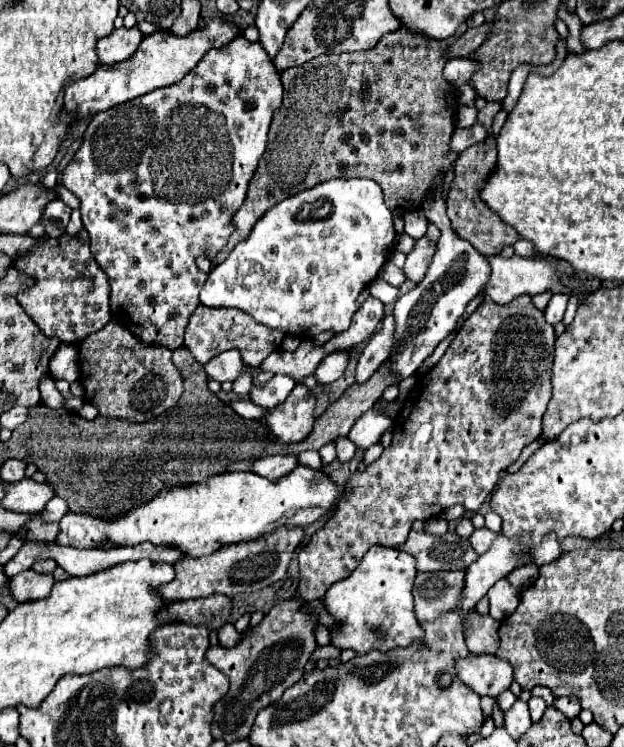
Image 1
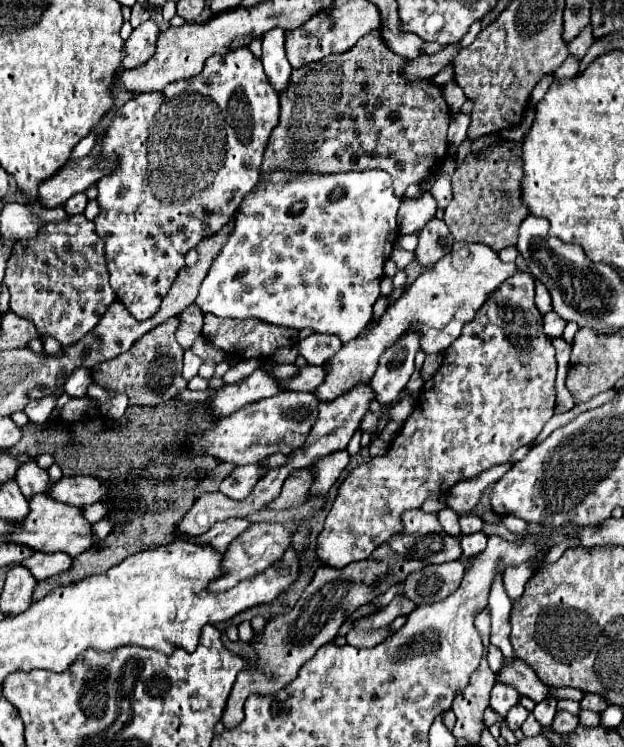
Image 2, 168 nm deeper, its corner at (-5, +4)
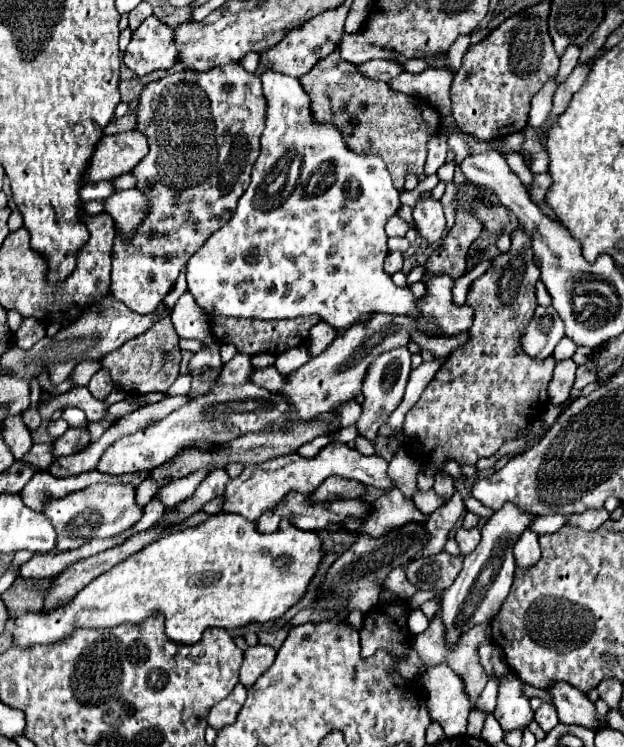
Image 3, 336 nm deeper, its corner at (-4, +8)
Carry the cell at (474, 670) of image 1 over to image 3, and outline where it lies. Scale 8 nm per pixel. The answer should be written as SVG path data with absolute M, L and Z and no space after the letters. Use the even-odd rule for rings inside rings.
M554 682L546 688L560 722L566 724L580 724L586 728L596 730L600 722L604 722L604 718L596 718L594 712L594 704L576 688L572 688L566 682Z

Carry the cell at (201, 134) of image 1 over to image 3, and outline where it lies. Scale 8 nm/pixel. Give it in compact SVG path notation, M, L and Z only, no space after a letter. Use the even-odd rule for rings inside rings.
M232 62L226 66L216 66L208 72L192 72L192 70L178 70L172 74L166 74L164 78L150 82L144 86L142 94L140 94L140 102L136 108L136 128L138 132L142 132L148 138L148 154L128 172L136 178L136 190L140 190L146 200L148 200L148 212L142 220L142 224L138 224L136 232L124 240L120 232L116 232L114 236L114 250L112 250L112 294L124 302L130 310L138 312L138 314L150 314L162 300L164 296L174 288L176 278L180 274L180 270L184 268L184 264L188 262L188 258L216 232L220 230L230 218L232 212L236 210L236 200L240 200L240 196L244 194L244 188L248 188L248 176L252 172L252 164L256 162L258 154L260 154L260 136L264 132L264 124L266 124L266 110L268 110L268 102L264 100L264 92L260 88L260 76L256 72L246 72L244 66L240 62Z

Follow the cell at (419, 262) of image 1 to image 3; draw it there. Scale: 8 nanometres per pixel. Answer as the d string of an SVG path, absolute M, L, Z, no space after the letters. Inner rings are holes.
M424 200L416 202L416 208L412 210L412 216L416 220L416 230L428 244L438 244L444 238L446 230L446 220L444 220L444 210L438 200Z

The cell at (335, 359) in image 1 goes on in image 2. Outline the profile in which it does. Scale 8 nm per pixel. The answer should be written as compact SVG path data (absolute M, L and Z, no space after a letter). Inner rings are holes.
M305 366L299 370L293 380L279 380L283 390L295 390L295 392L313 392L321 382L325 380L325 368L323 366Z

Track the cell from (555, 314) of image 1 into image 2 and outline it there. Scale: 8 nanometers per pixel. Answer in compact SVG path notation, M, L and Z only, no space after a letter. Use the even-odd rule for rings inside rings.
M549 312L543 316L543 332L549 340L553 338L561 338L563 336L563 330L565 330L565 320L561 320L555 312Z

